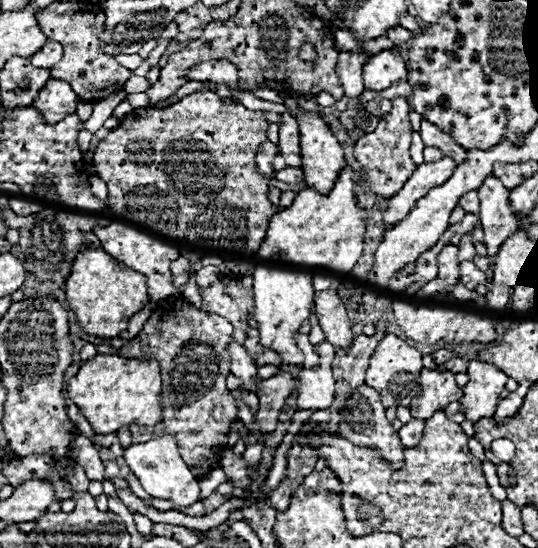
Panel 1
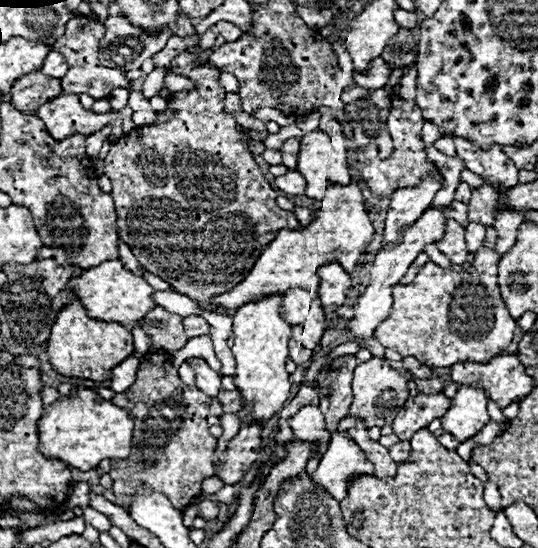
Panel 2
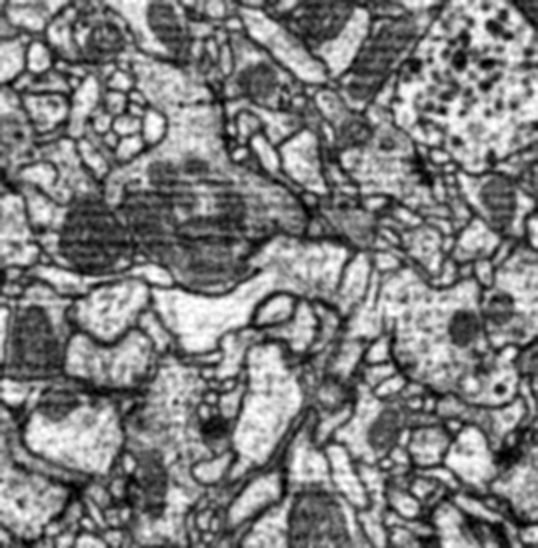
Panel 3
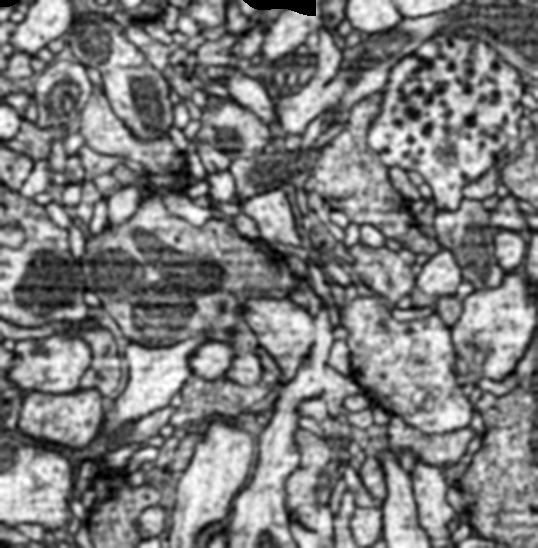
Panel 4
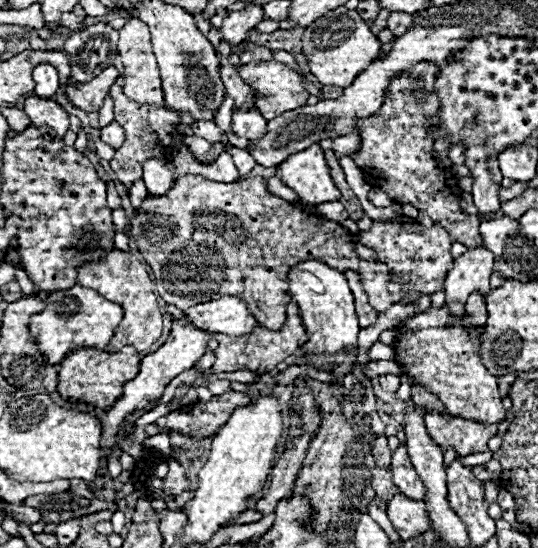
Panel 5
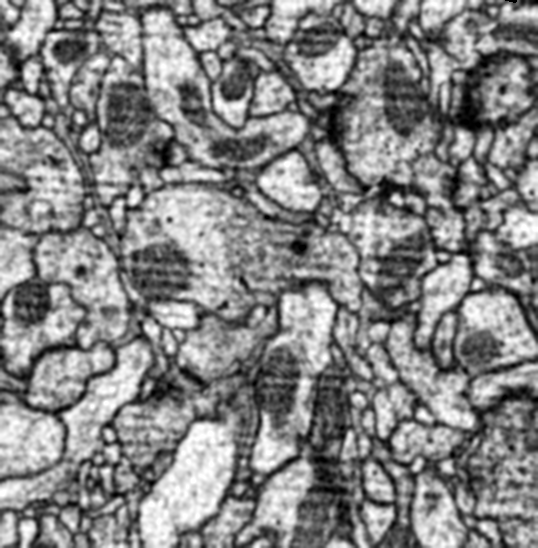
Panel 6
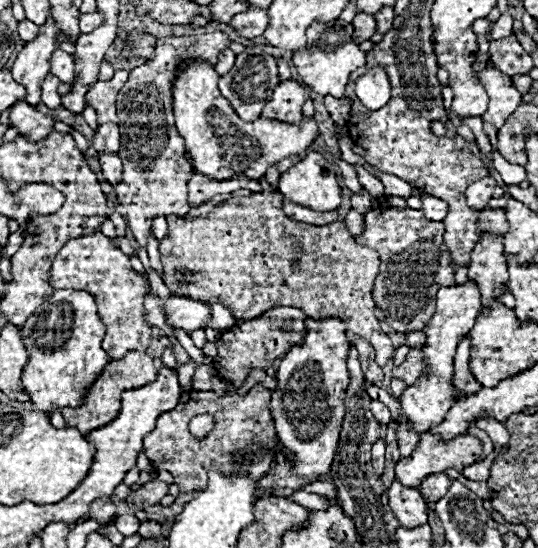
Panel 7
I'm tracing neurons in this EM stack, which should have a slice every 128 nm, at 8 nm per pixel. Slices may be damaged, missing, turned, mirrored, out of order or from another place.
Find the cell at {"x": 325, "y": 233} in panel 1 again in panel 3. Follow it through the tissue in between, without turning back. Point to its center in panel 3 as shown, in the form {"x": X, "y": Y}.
{"x": 314, "y": 266}

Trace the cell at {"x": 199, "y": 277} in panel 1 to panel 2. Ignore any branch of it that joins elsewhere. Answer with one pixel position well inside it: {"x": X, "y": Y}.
{"x": 196, "y": 326}

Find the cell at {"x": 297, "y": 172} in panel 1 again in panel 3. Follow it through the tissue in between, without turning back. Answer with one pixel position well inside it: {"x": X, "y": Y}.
{"x": 268, "y": 156}

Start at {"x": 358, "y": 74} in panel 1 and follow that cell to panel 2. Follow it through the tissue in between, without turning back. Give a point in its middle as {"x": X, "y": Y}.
{"x": 364, "y": 13}

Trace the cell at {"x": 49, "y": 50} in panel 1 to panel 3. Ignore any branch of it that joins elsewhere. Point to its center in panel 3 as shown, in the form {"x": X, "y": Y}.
{"x": 39, "y": 56}

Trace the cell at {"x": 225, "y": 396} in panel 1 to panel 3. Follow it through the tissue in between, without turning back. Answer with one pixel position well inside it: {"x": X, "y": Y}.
{"x": 165, "y": 435}

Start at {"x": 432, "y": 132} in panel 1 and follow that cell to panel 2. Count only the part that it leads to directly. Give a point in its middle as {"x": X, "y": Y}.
{"x": 492, "y": 165}

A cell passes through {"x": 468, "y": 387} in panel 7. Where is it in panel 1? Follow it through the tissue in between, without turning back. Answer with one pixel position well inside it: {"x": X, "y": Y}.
{"x": 495, "y": 202}

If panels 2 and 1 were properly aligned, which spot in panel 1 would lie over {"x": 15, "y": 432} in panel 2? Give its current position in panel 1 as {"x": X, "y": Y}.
{"x": 32, "y": 399}

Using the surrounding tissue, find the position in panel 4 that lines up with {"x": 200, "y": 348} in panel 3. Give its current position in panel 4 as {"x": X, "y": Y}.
{"x": 153, "y": 392}

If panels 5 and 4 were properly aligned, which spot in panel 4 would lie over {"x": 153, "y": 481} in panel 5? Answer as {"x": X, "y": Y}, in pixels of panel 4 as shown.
{"x": 117, "y": 530}

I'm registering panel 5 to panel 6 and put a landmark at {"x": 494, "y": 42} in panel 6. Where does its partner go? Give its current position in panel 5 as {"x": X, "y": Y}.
{"x": 499, "y": 43}

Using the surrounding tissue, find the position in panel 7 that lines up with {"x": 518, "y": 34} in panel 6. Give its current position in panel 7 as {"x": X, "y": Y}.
{"x": 522, "y": 34}

